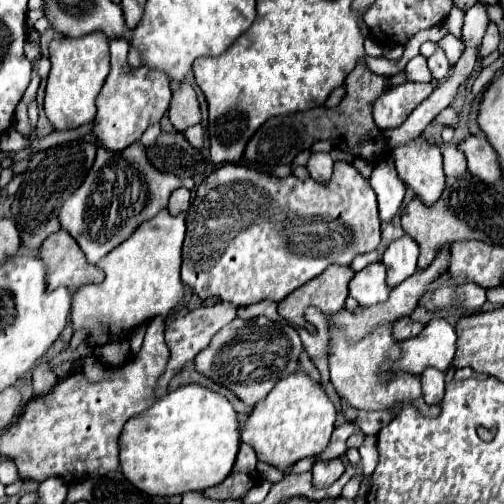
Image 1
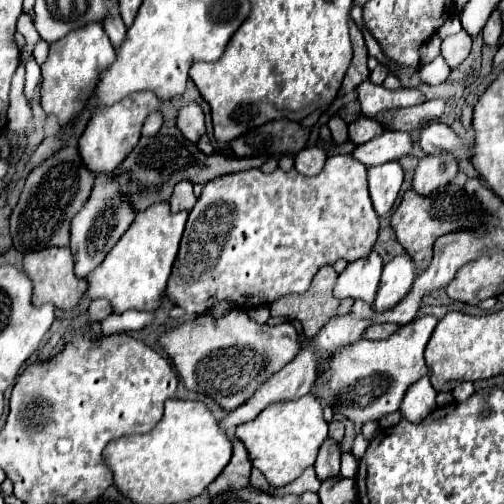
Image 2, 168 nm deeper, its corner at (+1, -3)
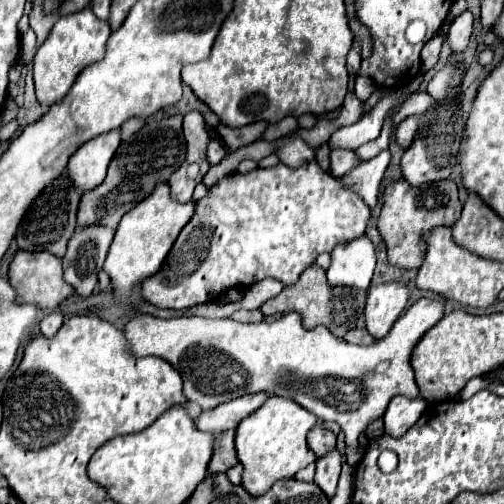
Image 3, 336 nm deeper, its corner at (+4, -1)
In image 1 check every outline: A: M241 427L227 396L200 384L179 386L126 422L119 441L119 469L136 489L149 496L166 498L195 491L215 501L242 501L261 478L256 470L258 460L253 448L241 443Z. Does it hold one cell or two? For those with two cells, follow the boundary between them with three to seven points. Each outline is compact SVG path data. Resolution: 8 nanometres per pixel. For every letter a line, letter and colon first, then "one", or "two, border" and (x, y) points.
A: two, border (240, 442), (231, 470), (225, 478), (201, 491)

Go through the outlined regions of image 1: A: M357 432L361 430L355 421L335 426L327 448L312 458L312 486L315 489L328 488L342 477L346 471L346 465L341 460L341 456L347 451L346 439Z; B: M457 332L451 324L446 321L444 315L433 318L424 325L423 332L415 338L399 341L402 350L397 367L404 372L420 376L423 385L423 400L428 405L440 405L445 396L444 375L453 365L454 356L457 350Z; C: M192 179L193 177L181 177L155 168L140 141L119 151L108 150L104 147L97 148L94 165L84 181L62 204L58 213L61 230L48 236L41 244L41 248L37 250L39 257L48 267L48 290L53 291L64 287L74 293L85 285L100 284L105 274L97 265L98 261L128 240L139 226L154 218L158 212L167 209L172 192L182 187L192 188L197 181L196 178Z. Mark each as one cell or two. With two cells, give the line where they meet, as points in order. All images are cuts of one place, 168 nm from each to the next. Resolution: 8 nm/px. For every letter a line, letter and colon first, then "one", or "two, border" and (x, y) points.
A: two, border (340, 457), (326, 460), (313, 463)
B: two, border (444, 373), (435, 367), (428, 366), (418, 374)
C: two, border (61, 229), (75, 241), (85, 257), (96, 265)

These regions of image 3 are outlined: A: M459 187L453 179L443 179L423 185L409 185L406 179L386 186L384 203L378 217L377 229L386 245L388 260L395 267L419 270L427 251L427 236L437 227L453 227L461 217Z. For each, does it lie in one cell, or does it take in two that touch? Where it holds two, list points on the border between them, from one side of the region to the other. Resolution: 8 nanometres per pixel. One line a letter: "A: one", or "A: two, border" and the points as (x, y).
A: one

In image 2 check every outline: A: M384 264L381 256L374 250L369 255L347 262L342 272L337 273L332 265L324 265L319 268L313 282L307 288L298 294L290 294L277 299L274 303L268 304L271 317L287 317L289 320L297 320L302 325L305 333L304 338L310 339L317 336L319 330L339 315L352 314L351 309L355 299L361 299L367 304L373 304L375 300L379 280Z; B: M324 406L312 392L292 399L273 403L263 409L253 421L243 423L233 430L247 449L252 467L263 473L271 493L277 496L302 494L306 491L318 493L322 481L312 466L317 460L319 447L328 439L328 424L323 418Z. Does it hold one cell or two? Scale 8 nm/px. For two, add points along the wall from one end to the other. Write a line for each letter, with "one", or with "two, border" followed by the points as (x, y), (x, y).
A: two, border (338, 273), (331, 293), (337, 298), (349, 297), (354, 299)
B: two, border (312, 466), (306, 468), (290, 482), (271, 489)

